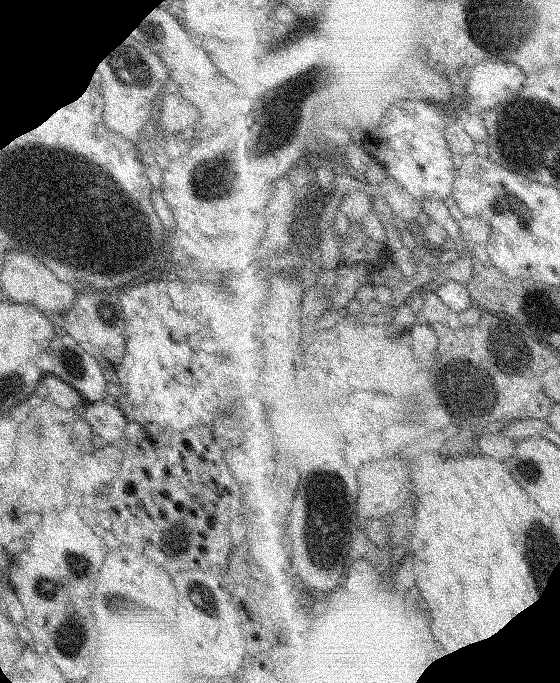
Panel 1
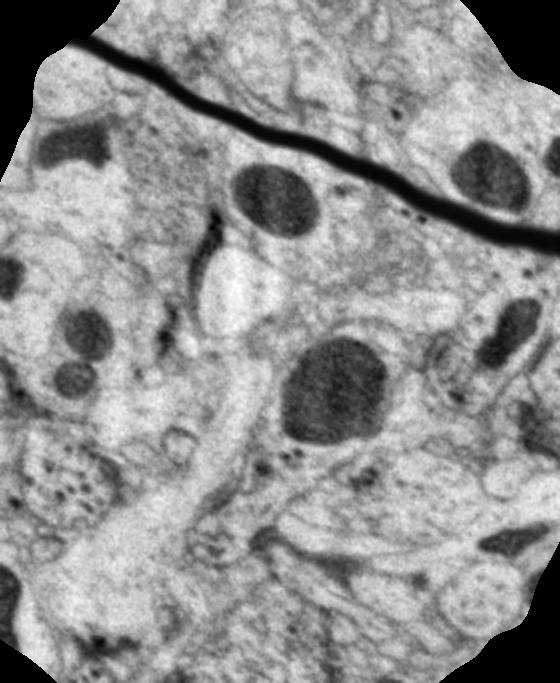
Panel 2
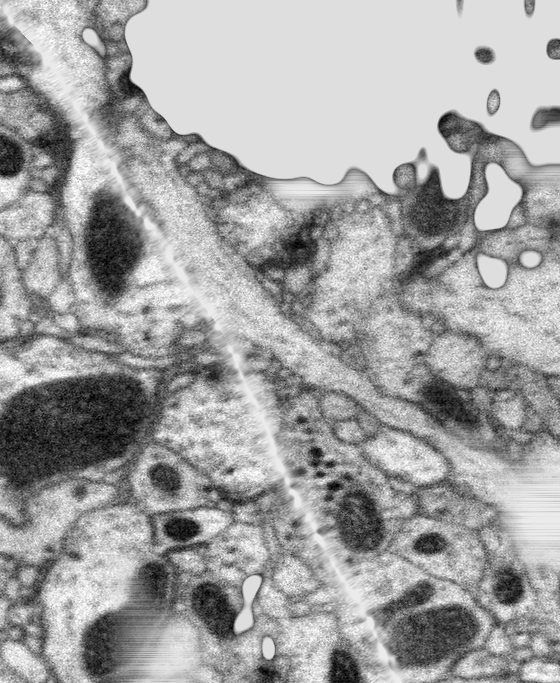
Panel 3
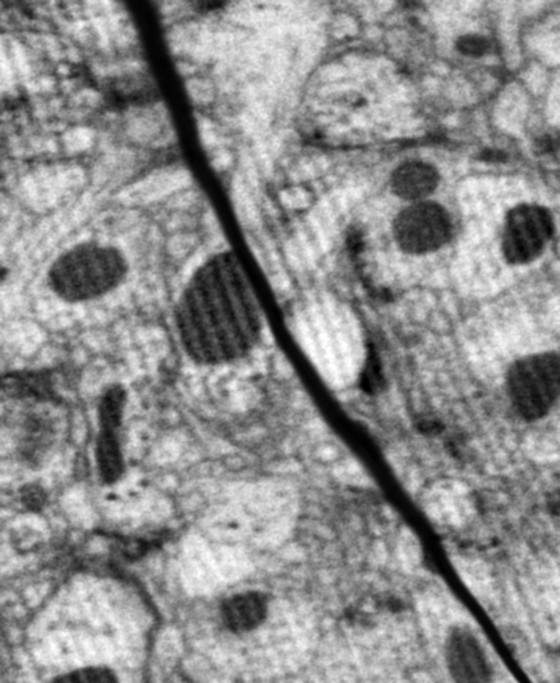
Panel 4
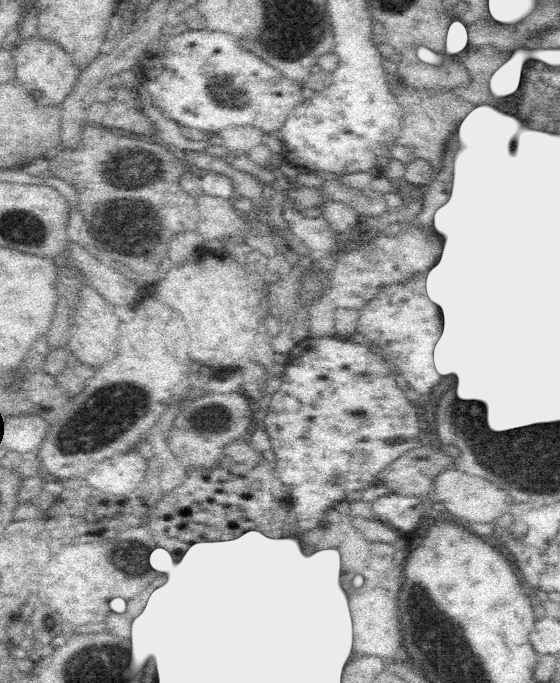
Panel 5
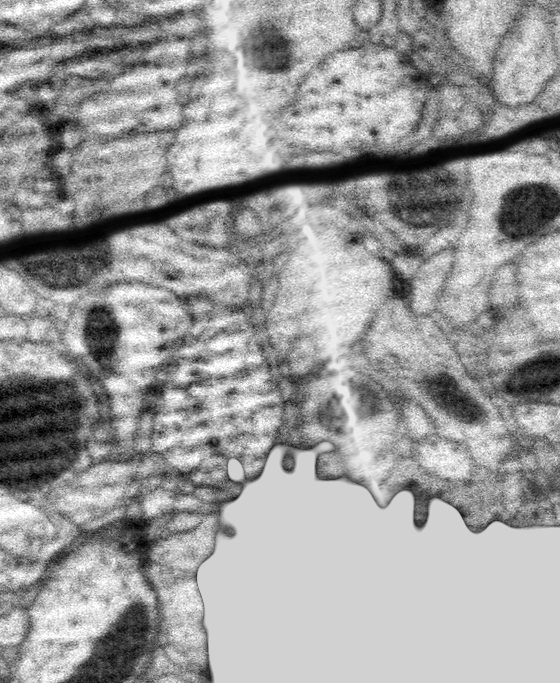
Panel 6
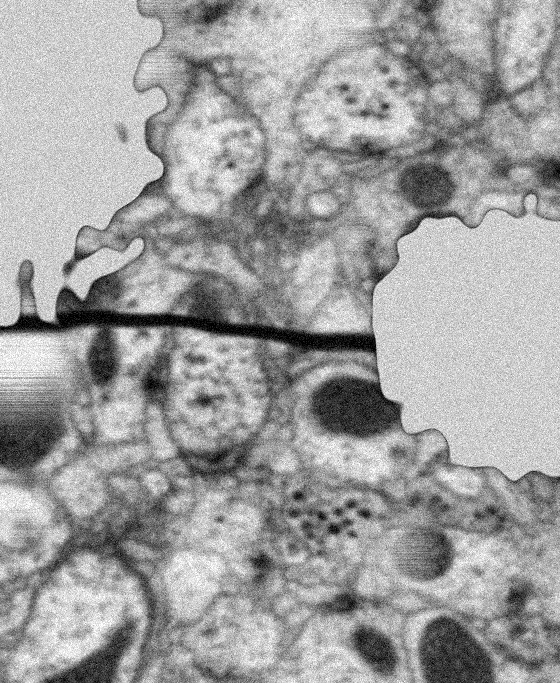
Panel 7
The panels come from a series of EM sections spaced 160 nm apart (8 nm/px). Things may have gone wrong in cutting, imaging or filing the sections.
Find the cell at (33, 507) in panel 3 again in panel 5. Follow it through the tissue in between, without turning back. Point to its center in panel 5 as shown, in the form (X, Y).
(471, 499)

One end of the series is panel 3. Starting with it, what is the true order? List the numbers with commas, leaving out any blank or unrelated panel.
3, 1, 5, 6, 7, 4, 2

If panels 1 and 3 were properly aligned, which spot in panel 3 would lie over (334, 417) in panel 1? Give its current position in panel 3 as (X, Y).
(373, 339)

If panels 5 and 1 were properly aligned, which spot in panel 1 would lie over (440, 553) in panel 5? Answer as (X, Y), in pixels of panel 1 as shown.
(15, 349)

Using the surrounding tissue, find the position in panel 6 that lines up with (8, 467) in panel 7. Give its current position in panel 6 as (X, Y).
(9, 486)

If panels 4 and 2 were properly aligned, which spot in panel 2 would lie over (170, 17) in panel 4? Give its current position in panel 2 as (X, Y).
(145, 660)

